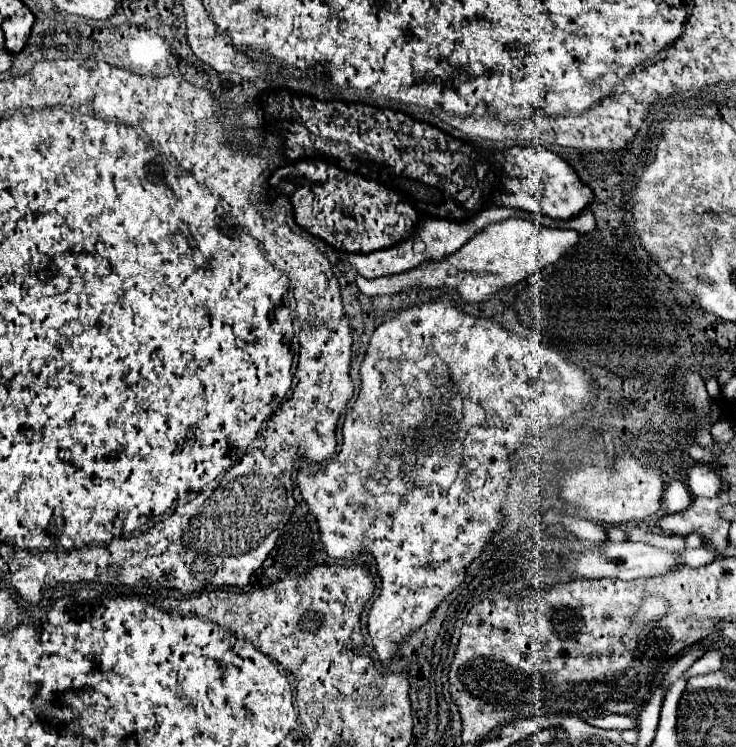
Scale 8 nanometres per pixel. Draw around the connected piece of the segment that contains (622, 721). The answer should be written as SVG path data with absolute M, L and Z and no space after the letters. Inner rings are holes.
M605 715L605 717L591 717L587 723L591 723L593 727L599 727L599 729L617 729L617 731L637 729L637 721L635 721L633 717L627 717L627 715Z

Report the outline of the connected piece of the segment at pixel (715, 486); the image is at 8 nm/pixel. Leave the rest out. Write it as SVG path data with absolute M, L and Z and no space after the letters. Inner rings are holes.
M697 463L695 467L691 467L689 471L689 479L687 479L689 491L693 495L705 495L705 497L717 497L719 493L719 475L713 473L713 469L709 465L701 465Z

